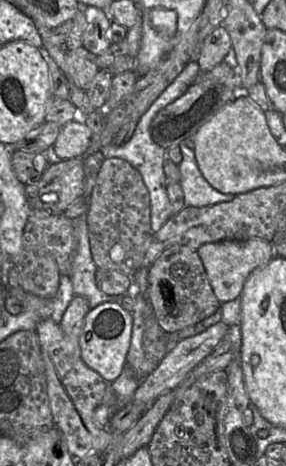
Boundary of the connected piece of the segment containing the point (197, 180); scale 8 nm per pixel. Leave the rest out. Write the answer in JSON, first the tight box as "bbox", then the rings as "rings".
{"bbox":[178,142,236,206],"rings":[[[180,142],[178,146],[182,153],[182,161],[178,167],[181,173],[180,185],[184,194],[185,206],[211,206],[221,202],[229,202],[236,196],[221,193],[213,188],[200,171],[194,150],[183,142]]]}

